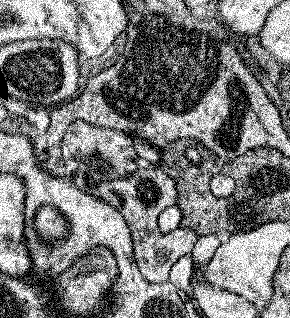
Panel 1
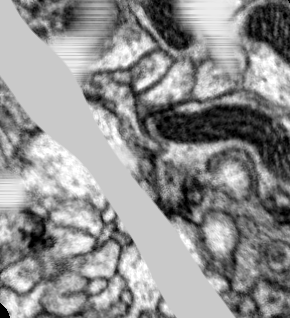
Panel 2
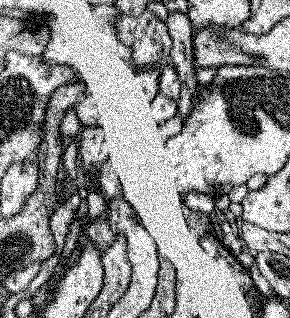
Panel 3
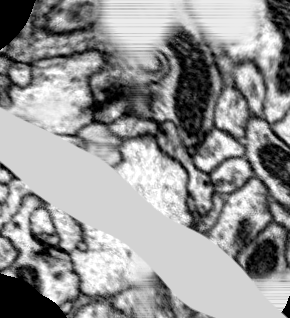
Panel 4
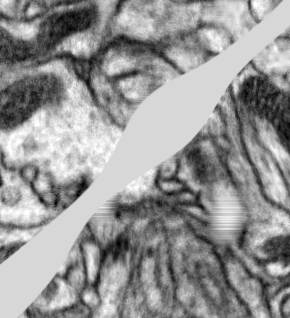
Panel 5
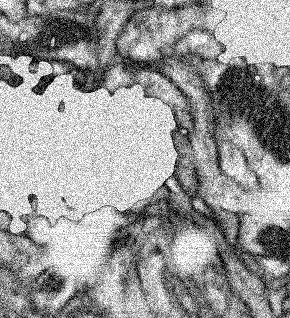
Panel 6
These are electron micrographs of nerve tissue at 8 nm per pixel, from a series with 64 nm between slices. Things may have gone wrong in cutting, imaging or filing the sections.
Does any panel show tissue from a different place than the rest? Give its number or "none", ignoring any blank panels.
1

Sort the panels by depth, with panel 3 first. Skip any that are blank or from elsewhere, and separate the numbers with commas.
3, 6, 5, 4, 2

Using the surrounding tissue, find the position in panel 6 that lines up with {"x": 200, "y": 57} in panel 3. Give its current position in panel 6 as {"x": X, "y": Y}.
{"x": 81, "y": 55}

